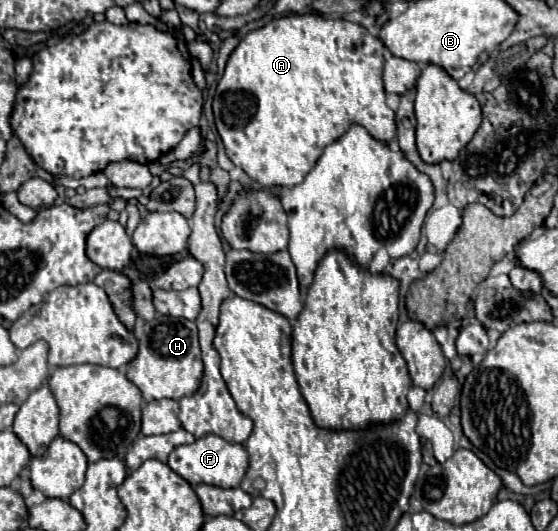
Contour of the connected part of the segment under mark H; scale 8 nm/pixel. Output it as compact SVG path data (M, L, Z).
M156 314L154 320L144 322L138 332L138 356L128 364L128 380L136 384L146 402L152 400L180 400L182 396L192 396L198 390L202 380L204 364L198 346L198 330L196 324L186 318L172 318L164 314Z

